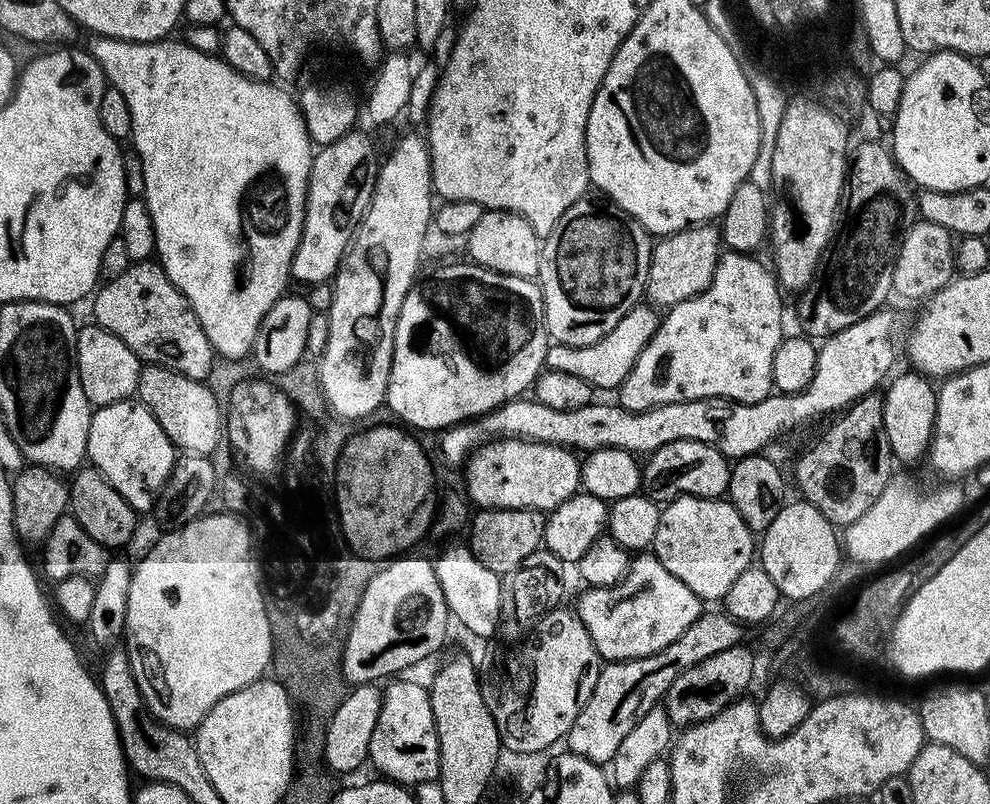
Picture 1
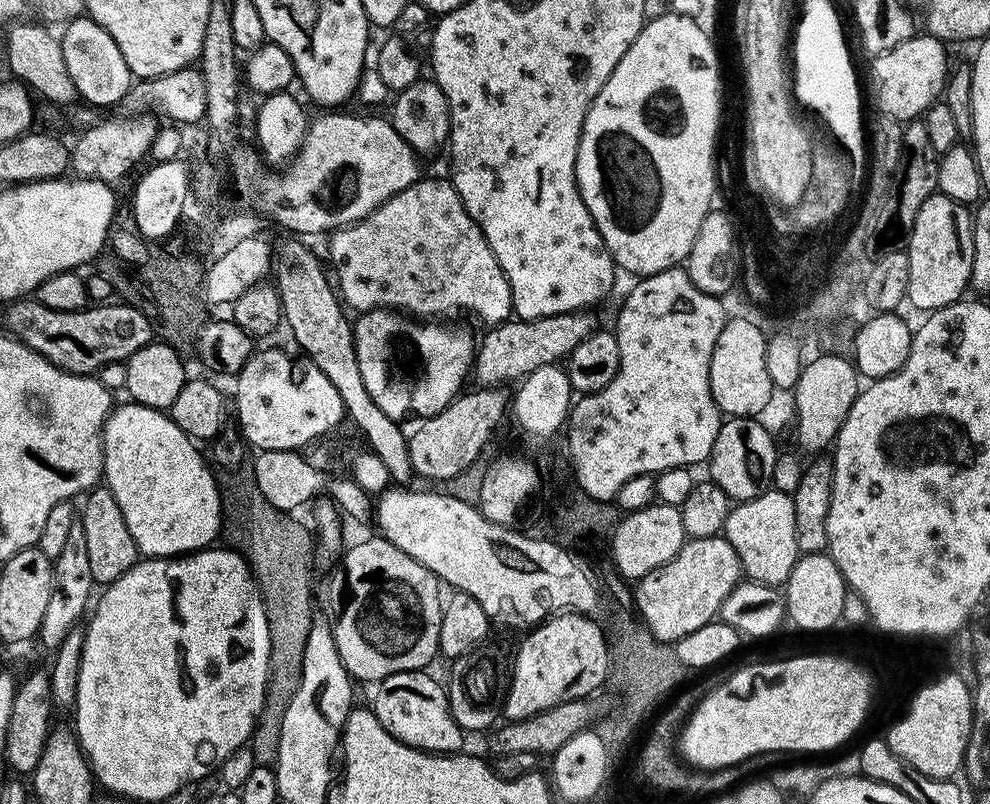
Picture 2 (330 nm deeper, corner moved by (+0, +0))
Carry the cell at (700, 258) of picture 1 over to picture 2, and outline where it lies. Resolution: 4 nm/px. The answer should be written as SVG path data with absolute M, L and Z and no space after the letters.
M583 311L567 312L557 316L547 316L537 320L509 318L503 324L487 329L484 341L475 349L474 378L480 386L500 386L503 380L519 381L547 364L559 365L567 361L568 356L595 331L596 324L592 317Z

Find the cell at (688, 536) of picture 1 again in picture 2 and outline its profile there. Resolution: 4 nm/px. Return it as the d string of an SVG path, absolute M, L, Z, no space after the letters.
M769 490L763 492L758 498L737 503L728 513L722 535L738 554L743 575L747 579L754 580L758 584L787 585L788 576L794 570L796 561L801 555L794 526L794 502L789 493Z

